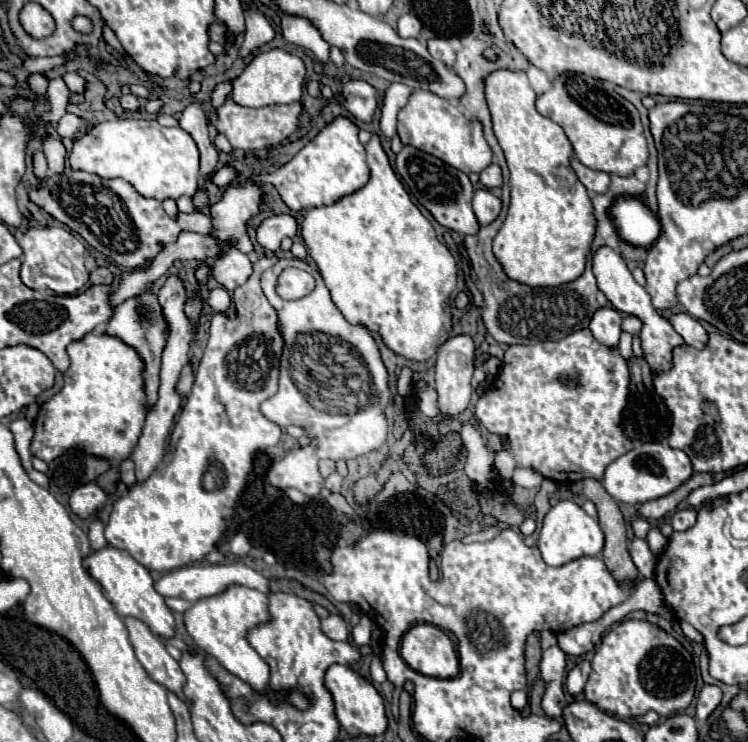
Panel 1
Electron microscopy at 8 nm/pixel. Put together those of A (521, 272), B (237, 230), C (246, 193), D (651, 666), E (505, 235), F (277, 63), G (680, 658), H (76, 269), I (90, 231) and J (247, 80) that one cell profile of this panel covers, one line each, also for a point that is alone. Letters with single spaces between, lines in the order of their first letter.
A E
B C
D G
F J
H
I

